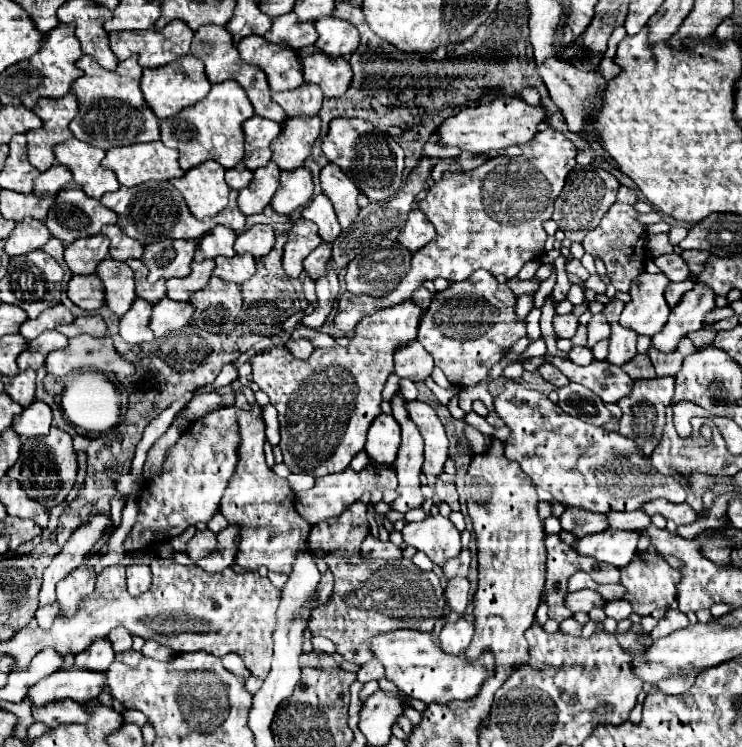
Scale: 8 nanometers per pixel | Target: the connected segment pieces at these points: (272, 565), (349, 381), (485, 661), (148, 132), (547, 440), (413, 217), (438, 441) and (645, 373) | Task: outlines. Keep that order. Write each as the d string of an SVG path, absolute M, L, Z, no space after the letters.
M253 402L251 410L239 410L237 426L241 436L237 448L239 462L221 498L221 514L229 524L239 526L241 530L237 564L247 572L255 572L259 566L267 566L271 572L289 574L289 566L293 566L293 552L297 552L297 546L301 546L301 542L305 542L305 538L309 536L311 524L297 514L295 494L289 488L287 480L279 478L265 464L263 408L257 402Z
M407 298L403 304L395 304L371 316L361 318L361 322L355 326L355 336L345 348L343 346L315 348L307 360L297 360L285 348L285 344L279 344L251 358L253 382L269 396L271 404L277 408L279 424L281 424L279 448L283 452L285 466L291 472L311 474L313 478L319 478L327 474L339 474L349 468L353 456L361 452L365 446L365 438L371 422L381 414L381 406L379 406L383 400L381 392L395 368L393 354L395 350L415 342L421 316L423 310L413 302L413 298Z
M395 630L389 634L381 634L369 640L369 650L377 656L377 660L385 668L385 678L391 680L399 690L409 694L415 700L425 704L431 702L453 702L453 700L469 700L481 688L481 682L493 674L493 654L485 652L477 662L467 662L463 654L445 654L439 646L433 644L431 634L413 632L413 630Z
M135 54L129 60L119 62L117 70L105 70L93 56L83 56L77 66L85 72L71 84L79 102L79 114L71 120L69 128L77 140L89 142L103 150L159 140L159 120L141 94L139 80L143 68L139 66Z
M515 380L505 382L505 390L493 398L495 412L511 430L509 438L503 444L505 458L519 462L521 470L533 480L537 488L547 490L565 506L577 506L593 512L625 512L637 510L645 502L651 500L651 488L655 484L673 484L665 476L661 476L651 464L645 454L637 448L637 444L621 434L607 432L597 426L589 426L579 418L573 418L561 410L559 404L551 402L545 394L537 390L529 390Z
M411 210L409 218L405 222L405 228L399 234L399 244L403 244L407 250L417 252L421 250L429 240L433 240L435 236L435 228L433 224L425 218L425 214L421 210Z
M405 402L405 410L425 440L423 474L439 476L447 460L447 436L435 410L425 402Z
M637 354L633 360L621 366L633 380L652 379L657 376L654 366L646 354Z

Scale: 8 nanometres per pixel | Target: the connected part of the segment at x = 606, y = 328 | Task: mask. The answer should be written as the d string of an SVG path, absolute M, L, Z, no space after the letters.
M593 314L589 326L587 326L587 334L589 334L589 346L595 346L599 340L609 338L611 336L611 326L607 322L607 318L603 314Z

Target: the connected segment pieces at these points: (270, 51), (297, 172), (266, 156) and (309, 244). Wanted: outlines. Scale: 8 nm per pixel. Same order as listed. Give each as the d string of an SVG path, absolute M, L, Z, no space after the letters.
M245 36L237 42L237 50L245 62L257 64L265 70L273 92L293 90L303 84L301 60L295 50L285 44L267 42L263 36Z
M307 166L281 172L281 186L277 188L271 206L281 214L293 214L303 208L313 194L313 176Z
M253 116L249 120L245 120L245 158L243 164L253 172L259 166L265 166L271 160L271 148L269 144L273 142L273 138L281 132L281 124L261 118L261 116Z
M299 218L293 222L287 244L283 248L283 270L289 278L299 278L303 272L303 260L321 244L321 238L317 234L317 226L305 218Z

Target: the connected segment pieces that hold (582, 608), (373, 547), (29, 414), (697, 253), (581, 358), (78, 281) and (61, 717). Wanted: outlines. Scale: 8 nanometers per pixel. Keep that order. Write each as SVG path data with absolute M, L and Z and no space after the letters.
M579 590L579 592L569 592L565 598L565 606L573 612L589 612L591 608L605 608L605 600L601 598L599 592L593 590Z
M367 536L361 544L361 554L369 556L369 558L401 558L401 548L395 546L391 540L389 542L381 542L375 536Z
M35 400L31 406L27 406L15 420L13 420L13 430L17 430L19 436L29 438L29 436L41 436L47 434L51 428L51 408L49 404Z
M683 250L683 252L681 252L681 258L683 258L685 264L689 266L691 274L693 274L693 276L699 276L699 272L701 272L701 268L703 268L703 262L709 258L709 254L705 254L705 252L701 252L701 250Z
M573 346L573 350L569 352L569 358L571 358L571 362L585 366L585 364L589 364L589 362L593 360L593 354L591 354L587 348L581 348L581 346Z
M97 274L73 276L67 284L67 296L83 310L97 310L105 304L105 286Z
M55 700L45 706L33 706L33 720L43 722L47 728L56 728L61 722L85 722L89 712L81 704L69 700Z

